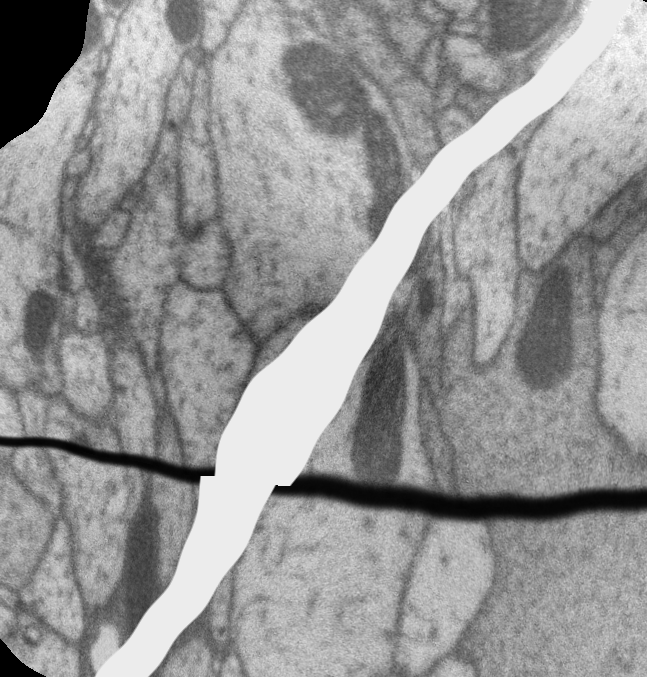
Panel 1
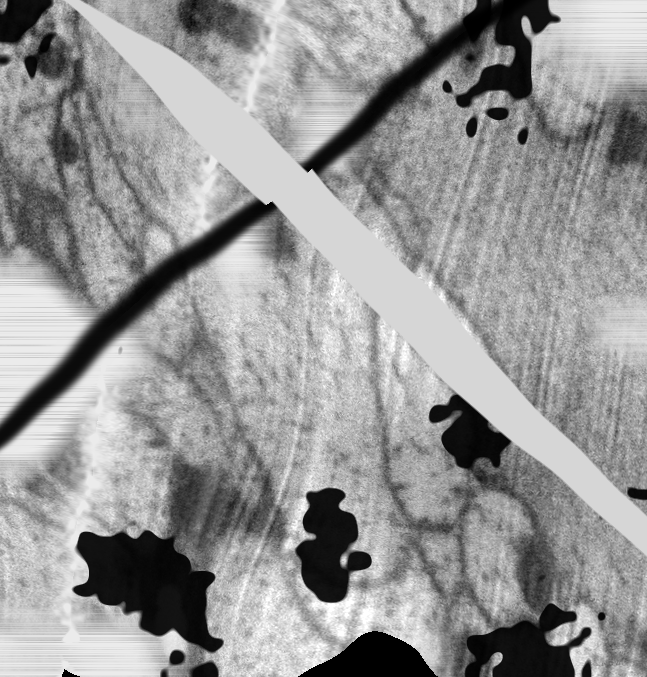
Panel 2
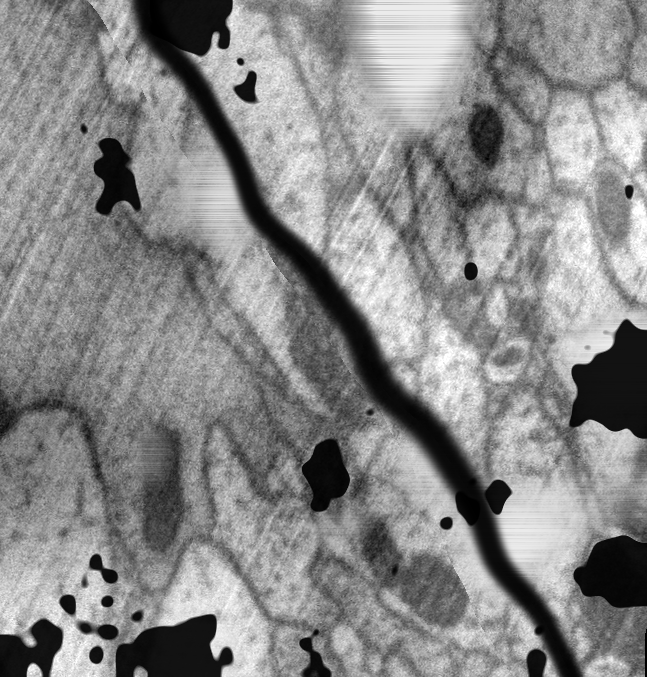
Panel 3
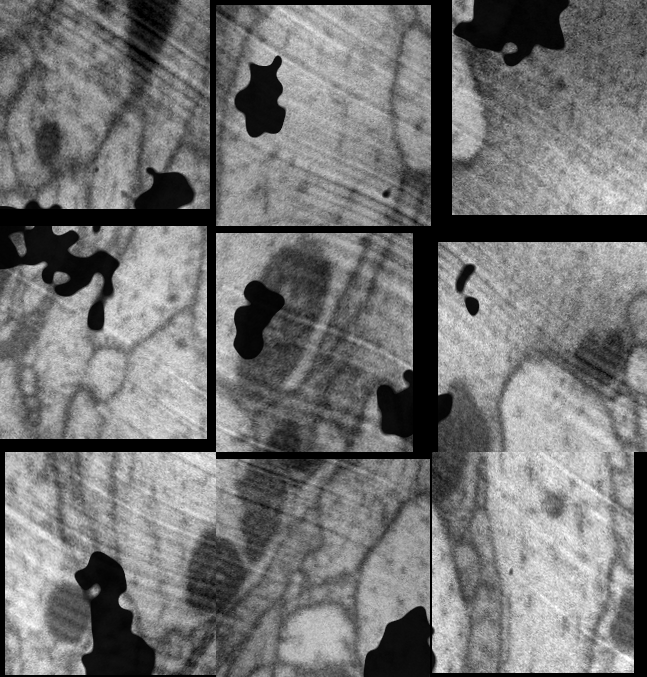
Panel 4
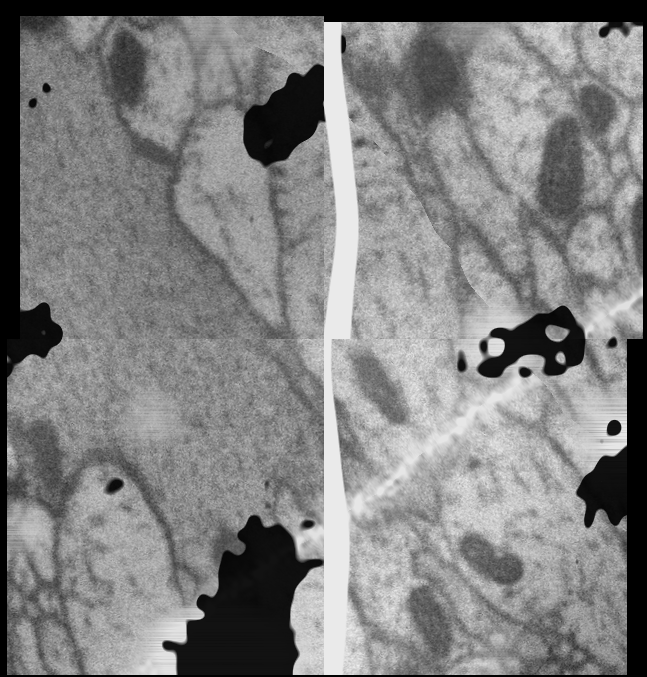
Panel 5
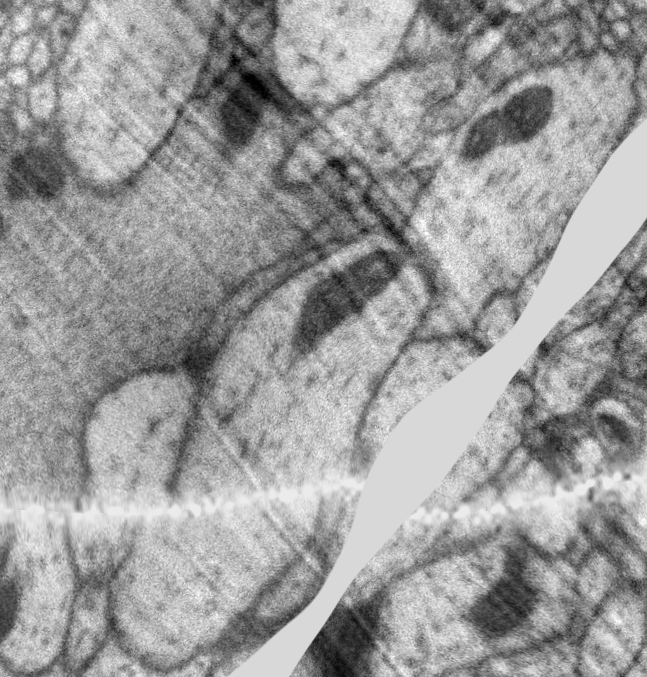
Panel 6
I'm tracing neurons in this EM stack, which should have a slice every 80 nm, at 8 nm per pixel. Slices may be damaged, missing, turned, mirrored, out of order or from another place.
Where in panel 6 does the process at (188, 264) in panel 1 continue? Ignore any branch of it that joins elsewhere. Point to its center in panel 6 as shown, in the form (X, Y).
(499, 325)

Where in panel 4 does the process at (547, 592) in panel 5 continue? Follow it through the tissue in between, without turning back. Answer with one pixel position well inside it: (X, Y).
(201, 500)

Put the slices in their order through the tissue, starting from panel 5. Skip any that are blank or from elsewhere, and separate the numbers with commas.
5, 2, 6, 3, 1, 4

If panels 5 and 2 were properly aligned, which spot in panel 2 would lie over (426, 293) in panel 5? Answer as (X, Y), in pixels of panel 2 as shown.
(226, 310)

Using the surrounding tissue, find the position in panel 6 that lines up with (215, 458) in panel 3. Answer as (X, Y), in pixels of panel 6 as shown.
(269, 187)

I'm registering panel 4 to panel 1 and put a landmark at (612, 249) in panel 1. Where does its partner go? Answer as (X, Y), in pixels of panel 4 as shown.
(482, 554)

